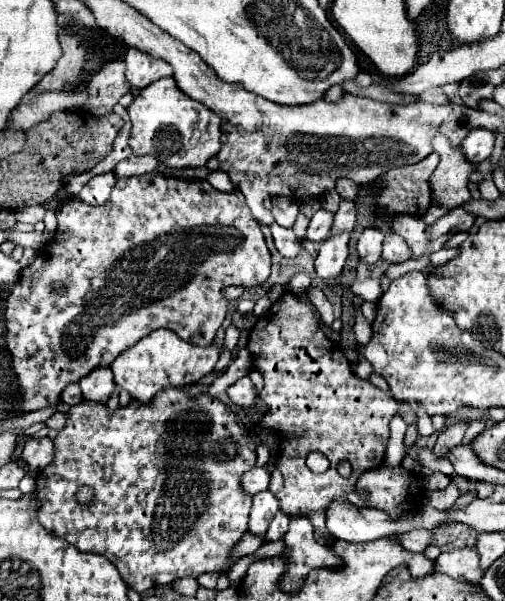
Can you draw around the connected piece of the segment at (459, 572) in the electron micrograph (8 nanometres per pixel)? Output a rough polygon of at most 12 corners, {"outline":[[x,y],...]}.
{"outline":[[469,547],[441,553],[435,573],[465,583],[483,575],[479,555]]}

